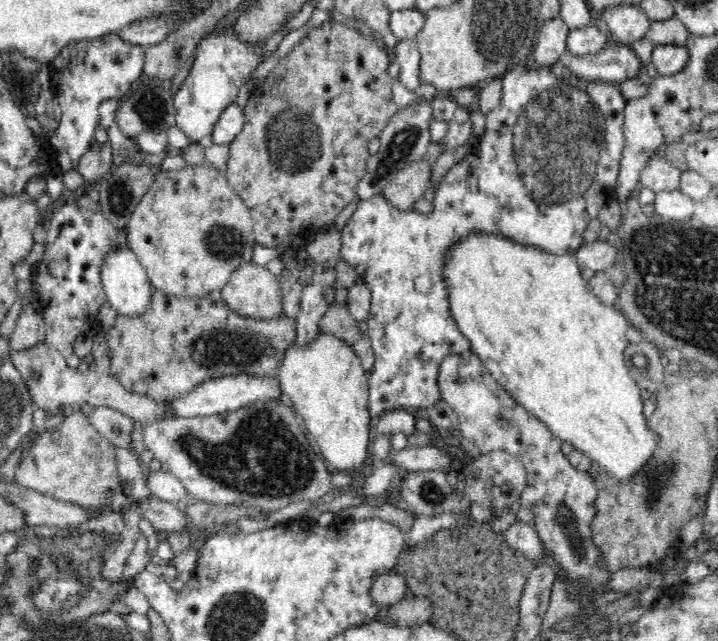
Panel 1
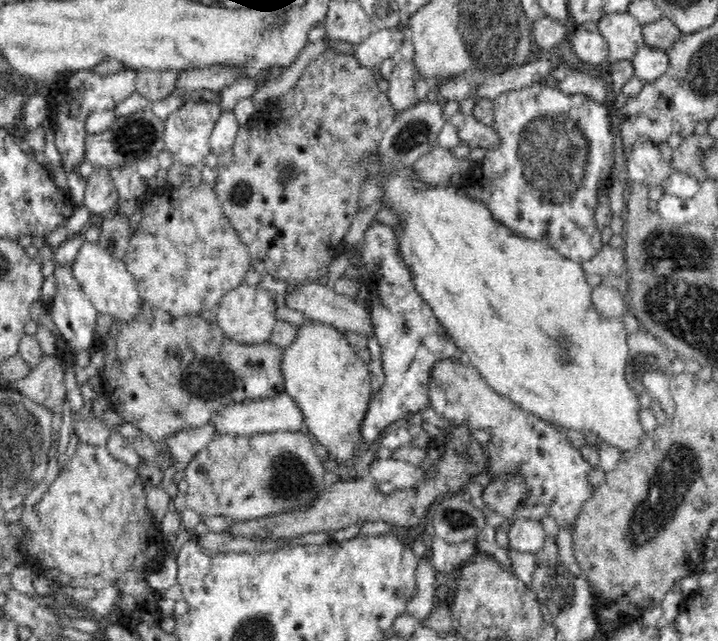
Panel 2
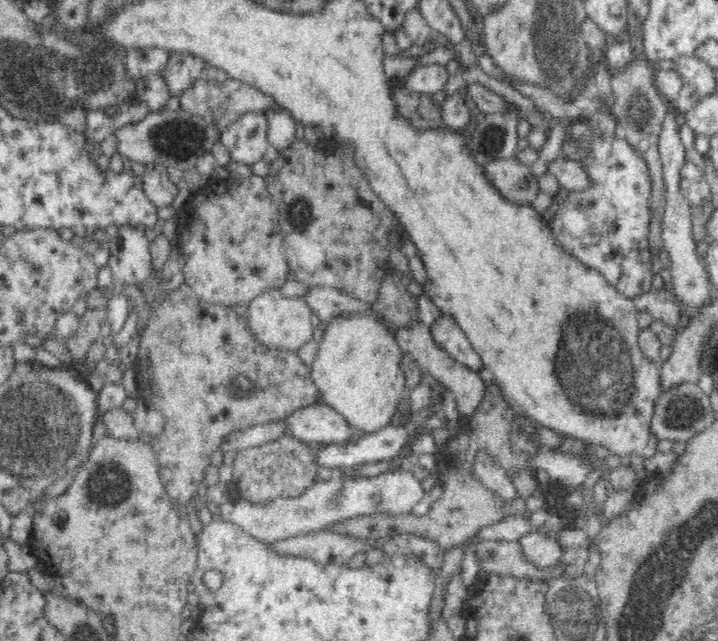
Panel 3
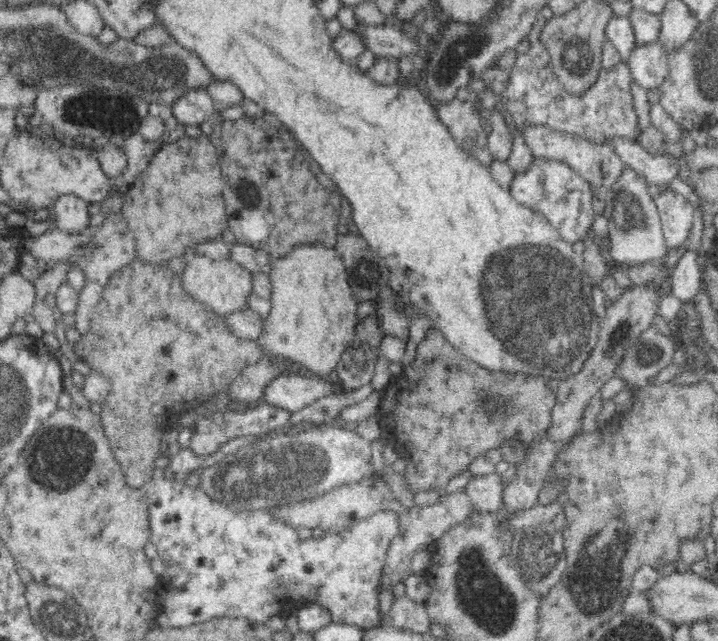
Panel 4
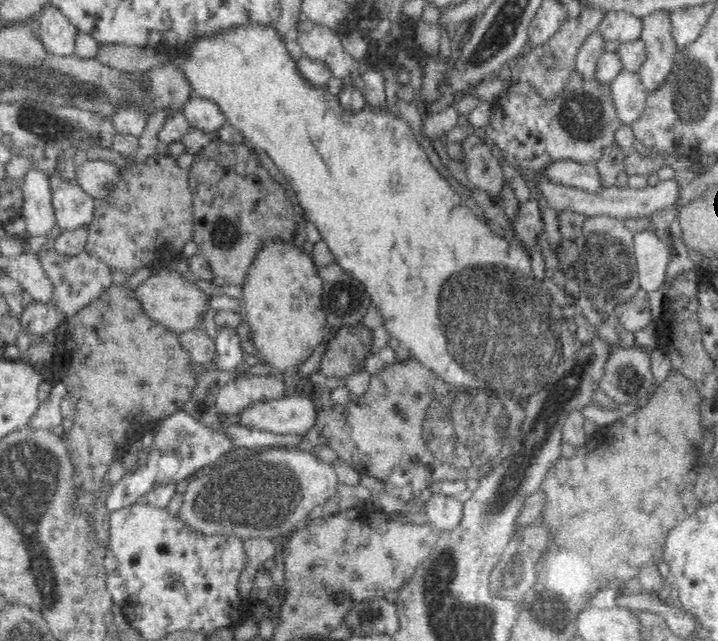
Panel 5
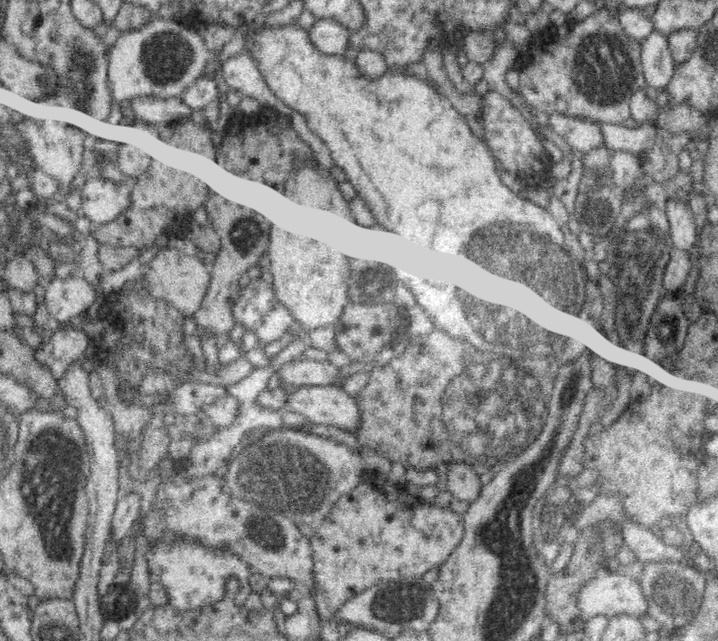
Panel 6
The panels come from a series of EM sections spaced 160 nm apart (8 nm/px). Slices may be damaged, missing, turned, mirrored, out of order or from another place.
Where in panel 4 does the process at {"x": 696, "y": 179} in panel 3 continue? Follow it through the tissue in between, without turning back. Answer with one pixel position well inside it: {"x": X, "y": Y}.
{"x": 535, "y": 98}

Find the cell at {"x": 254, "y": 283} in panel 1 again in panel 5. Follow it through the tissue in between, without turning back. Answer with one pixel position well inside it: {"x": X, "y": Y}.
{"x": 171, "y": 300}

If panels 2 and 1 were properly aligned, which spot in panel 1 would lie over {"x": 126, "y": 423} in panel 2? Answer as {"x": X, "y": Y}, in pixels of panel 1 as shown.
{"x": 117, "y": 393}

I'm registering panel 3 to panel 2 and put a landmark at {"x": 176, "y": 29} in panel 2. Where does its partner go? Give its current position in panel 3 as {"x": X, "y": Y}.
{"x": 247, "y": 32}

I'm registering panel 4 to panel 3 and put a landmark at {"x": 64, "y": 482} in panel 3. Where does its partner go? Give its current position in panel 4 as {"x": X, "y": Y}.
{"x": 22, "y": 458}

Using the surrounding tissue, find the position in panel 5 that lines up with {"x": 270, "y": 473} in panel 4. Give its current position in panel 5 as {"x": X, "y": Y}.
{"x": 238, "y": 498}

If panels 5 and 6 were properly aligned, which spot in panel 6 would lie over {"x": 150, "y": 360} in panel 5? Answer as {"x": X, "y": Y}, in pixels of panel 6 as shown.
{"x": 176, "y": 345}

